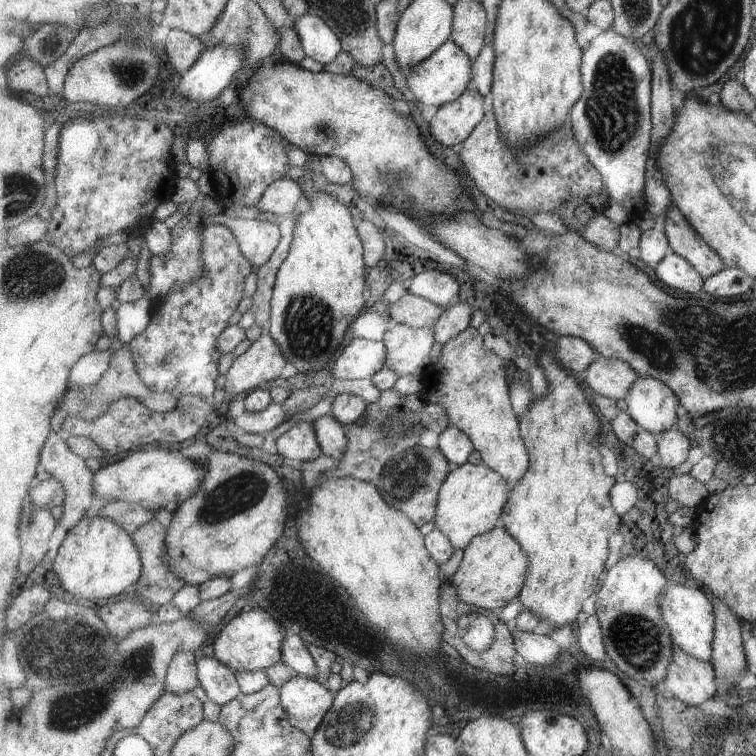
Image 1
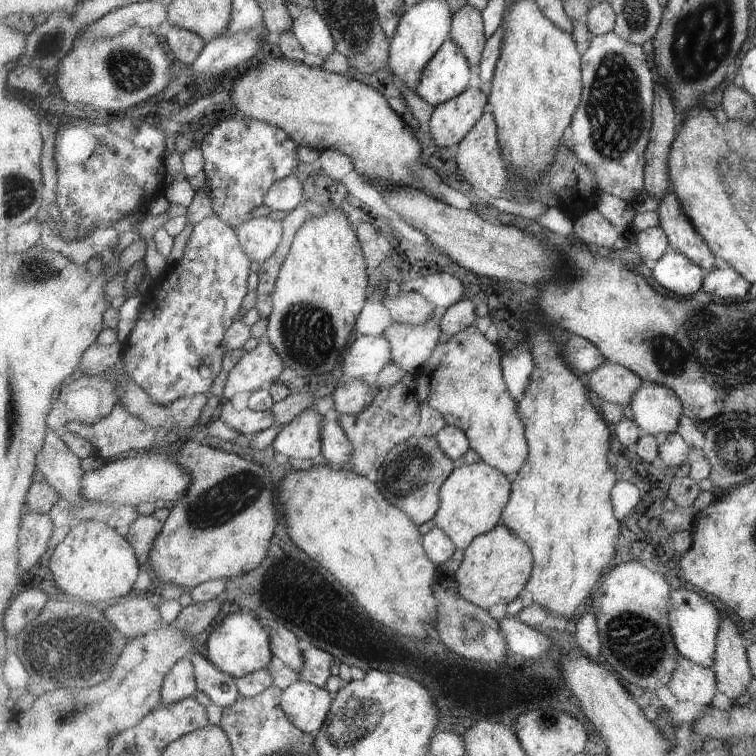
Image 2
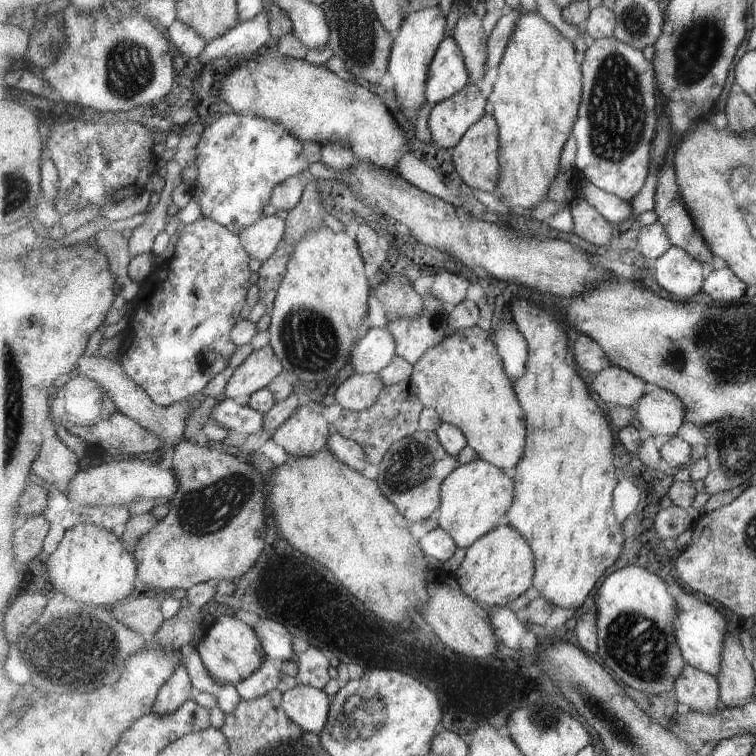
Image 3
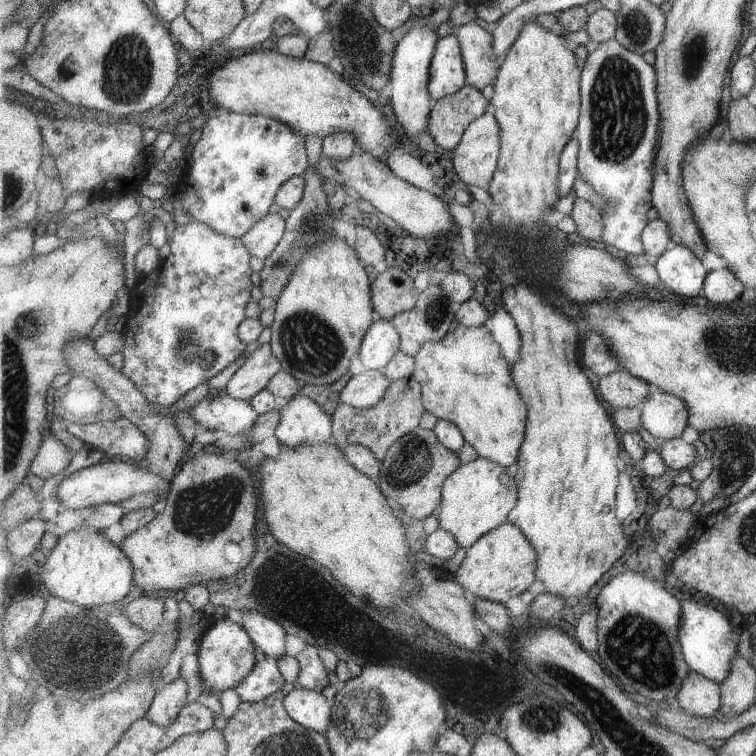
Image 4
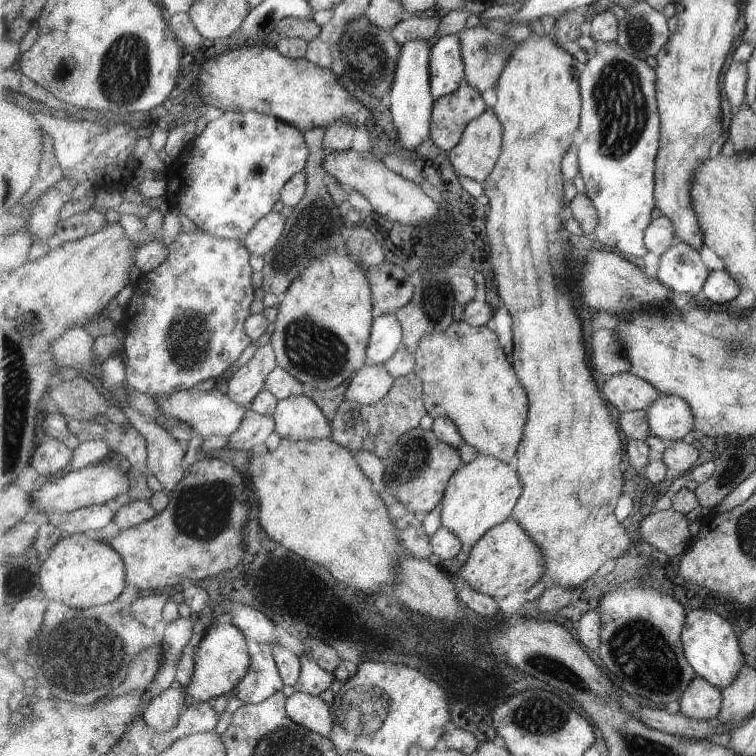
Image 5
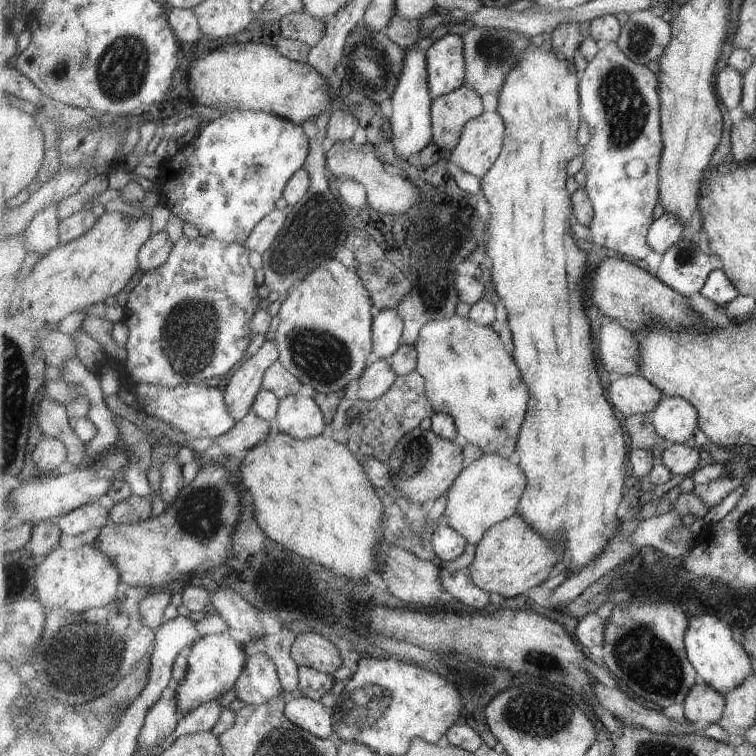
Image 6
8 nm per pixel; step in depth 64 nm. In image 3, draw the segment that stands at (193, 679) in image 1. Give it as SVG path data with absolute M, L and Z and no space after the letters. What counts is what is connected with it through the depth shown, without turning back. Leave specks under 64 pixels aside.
M181 664L158 692L152 713L166 717L177 712L177 709L191 698L193 687L186 664Z

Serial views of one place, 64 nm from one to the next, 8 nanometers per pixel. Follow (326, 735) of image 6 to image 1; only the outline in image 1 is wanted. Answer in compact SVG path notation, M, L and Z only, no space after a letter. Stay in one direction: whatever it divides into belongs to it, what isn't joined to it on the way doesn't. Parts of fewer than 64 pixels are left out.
M311 677L290 678L282 688L282 705L289 719L312 737L334 705L335 693Z

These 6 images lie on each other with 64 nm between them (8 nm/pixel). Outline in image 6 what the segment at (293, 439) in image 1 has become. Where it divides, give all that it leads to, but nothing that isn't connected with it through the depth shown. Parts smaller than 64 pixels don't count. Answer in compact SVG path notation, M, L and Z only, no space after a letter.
M287 395L280 399L278 415L274 419L279 432L298 439L310 439L330 432L326 415L313 397Z

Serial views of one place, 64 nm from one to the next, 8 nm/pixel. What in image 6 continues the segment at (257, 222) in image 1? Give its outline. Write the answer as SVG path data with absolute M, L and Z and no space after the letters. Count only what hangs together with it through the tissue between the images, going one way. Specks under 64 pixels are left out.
M273 209L262 221L258 222L245 246L261 255L271 248L273 241L285 226L288 213L283 209Z

